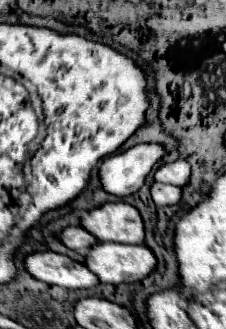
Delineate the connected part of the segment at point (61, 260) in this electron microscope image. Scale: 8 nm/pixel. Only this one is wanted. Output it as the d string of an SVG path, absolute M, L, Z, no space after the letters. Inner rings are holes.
M36 252L28 256L26 270L46 284L56 284L72 290L84 290L100 284L98 276L94 276L86 264L56 252Z

